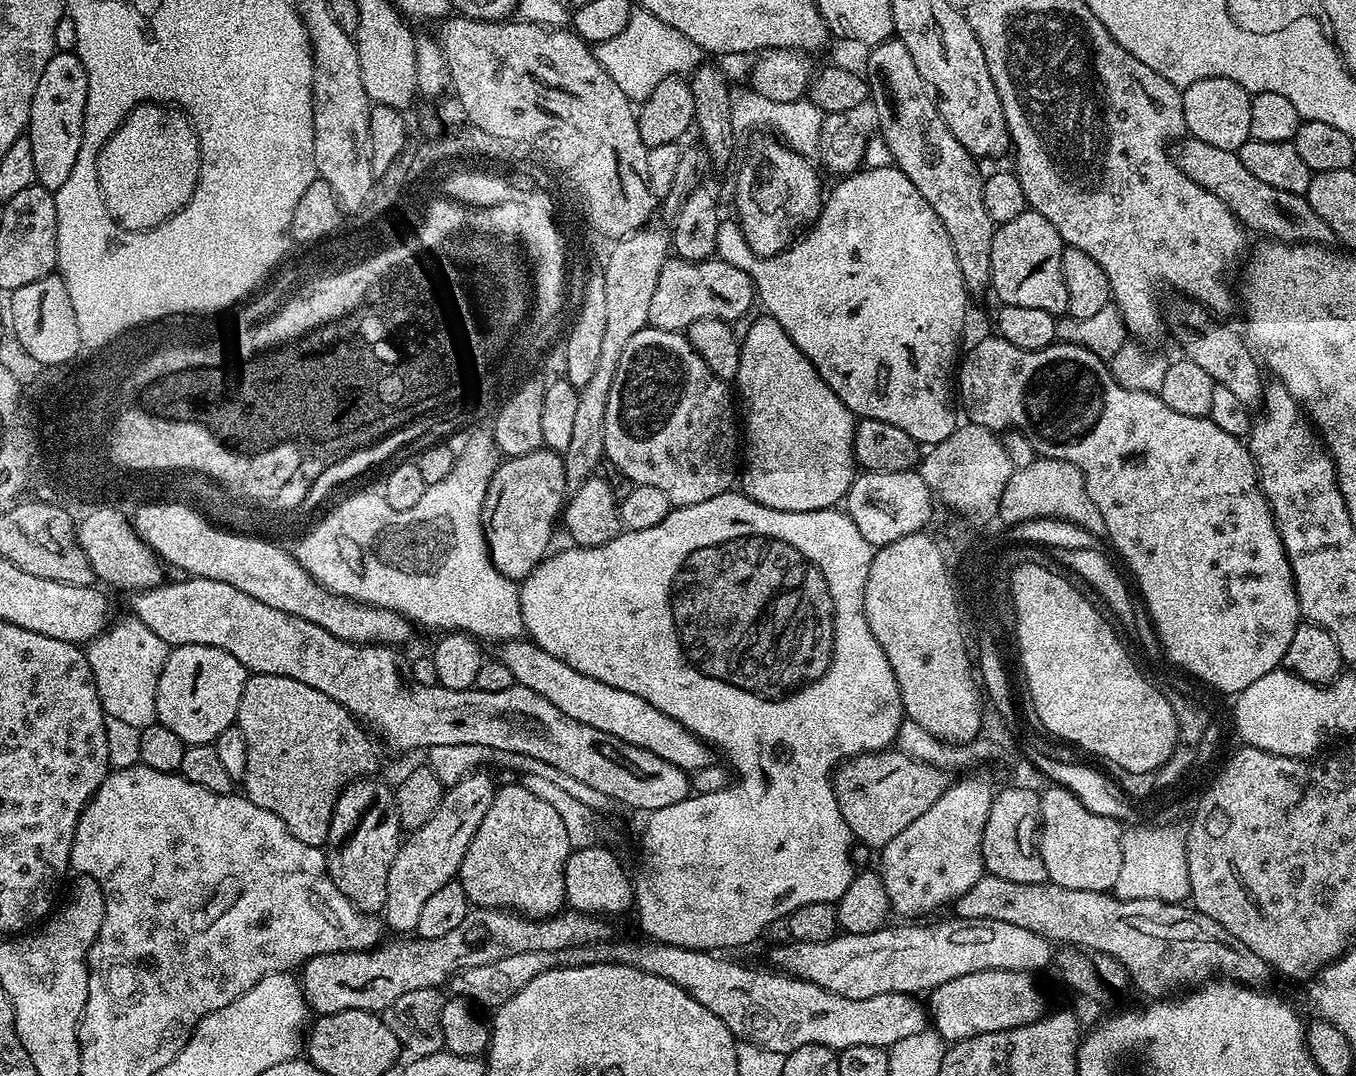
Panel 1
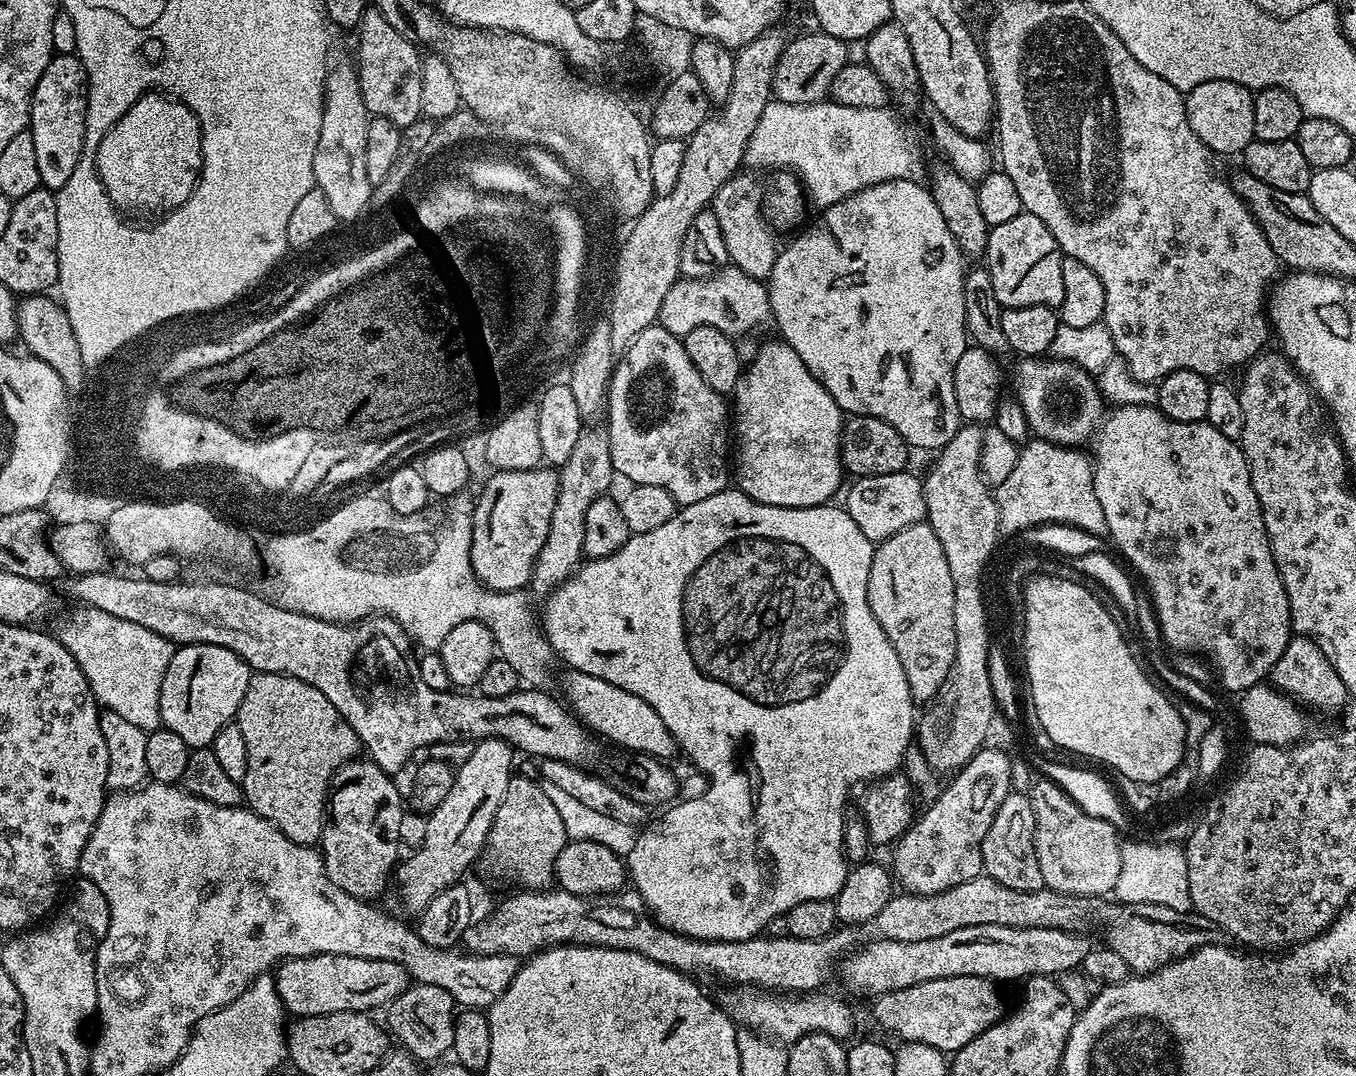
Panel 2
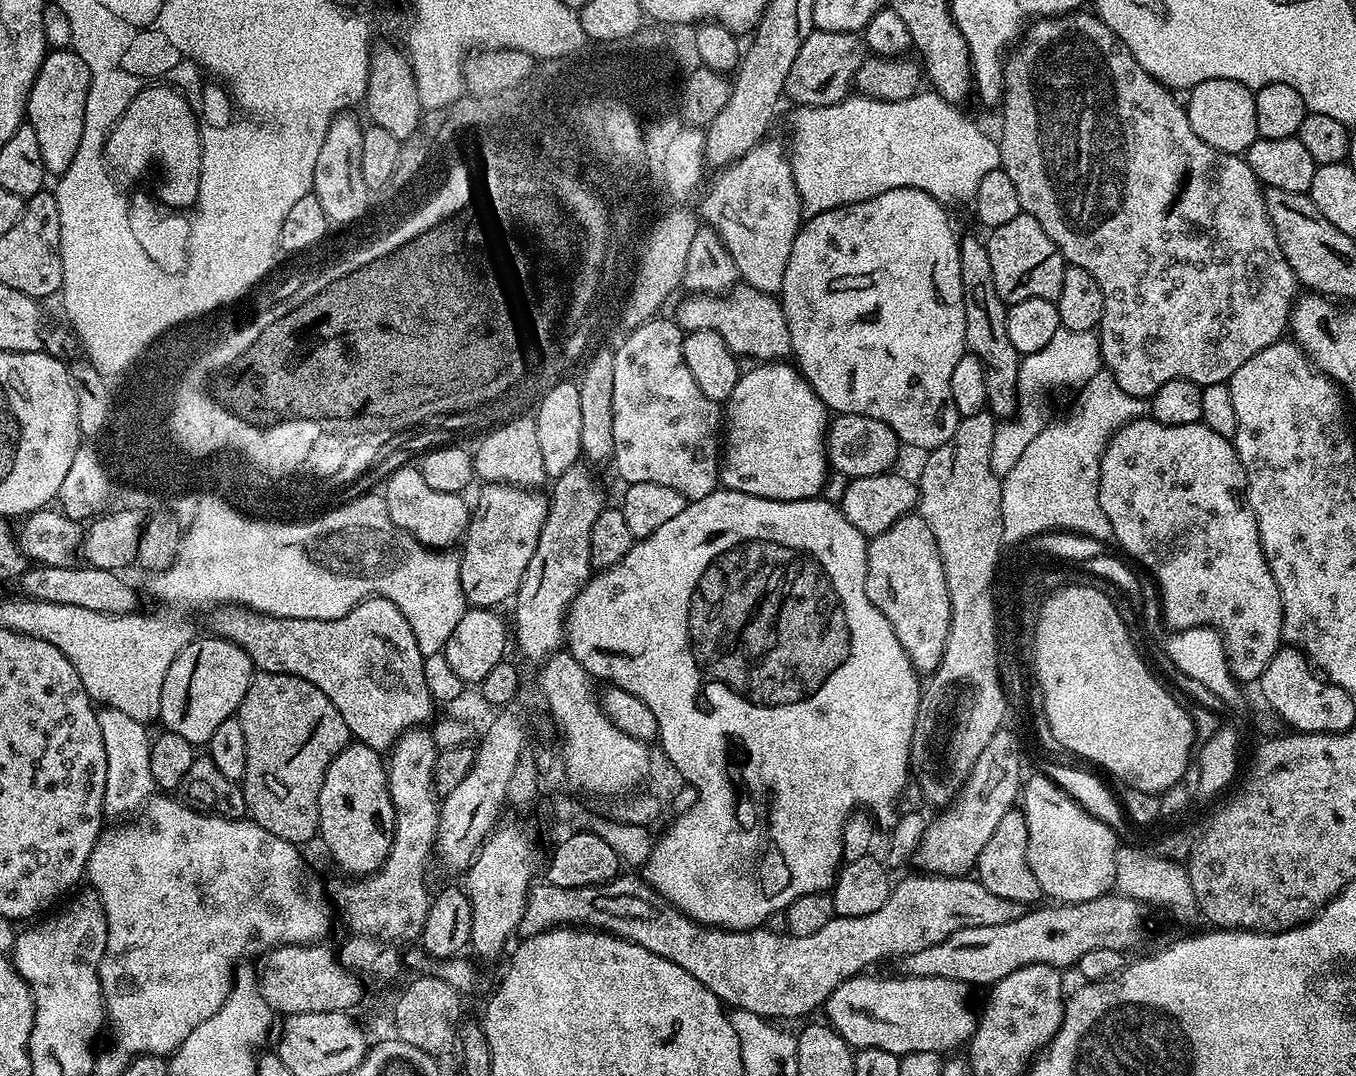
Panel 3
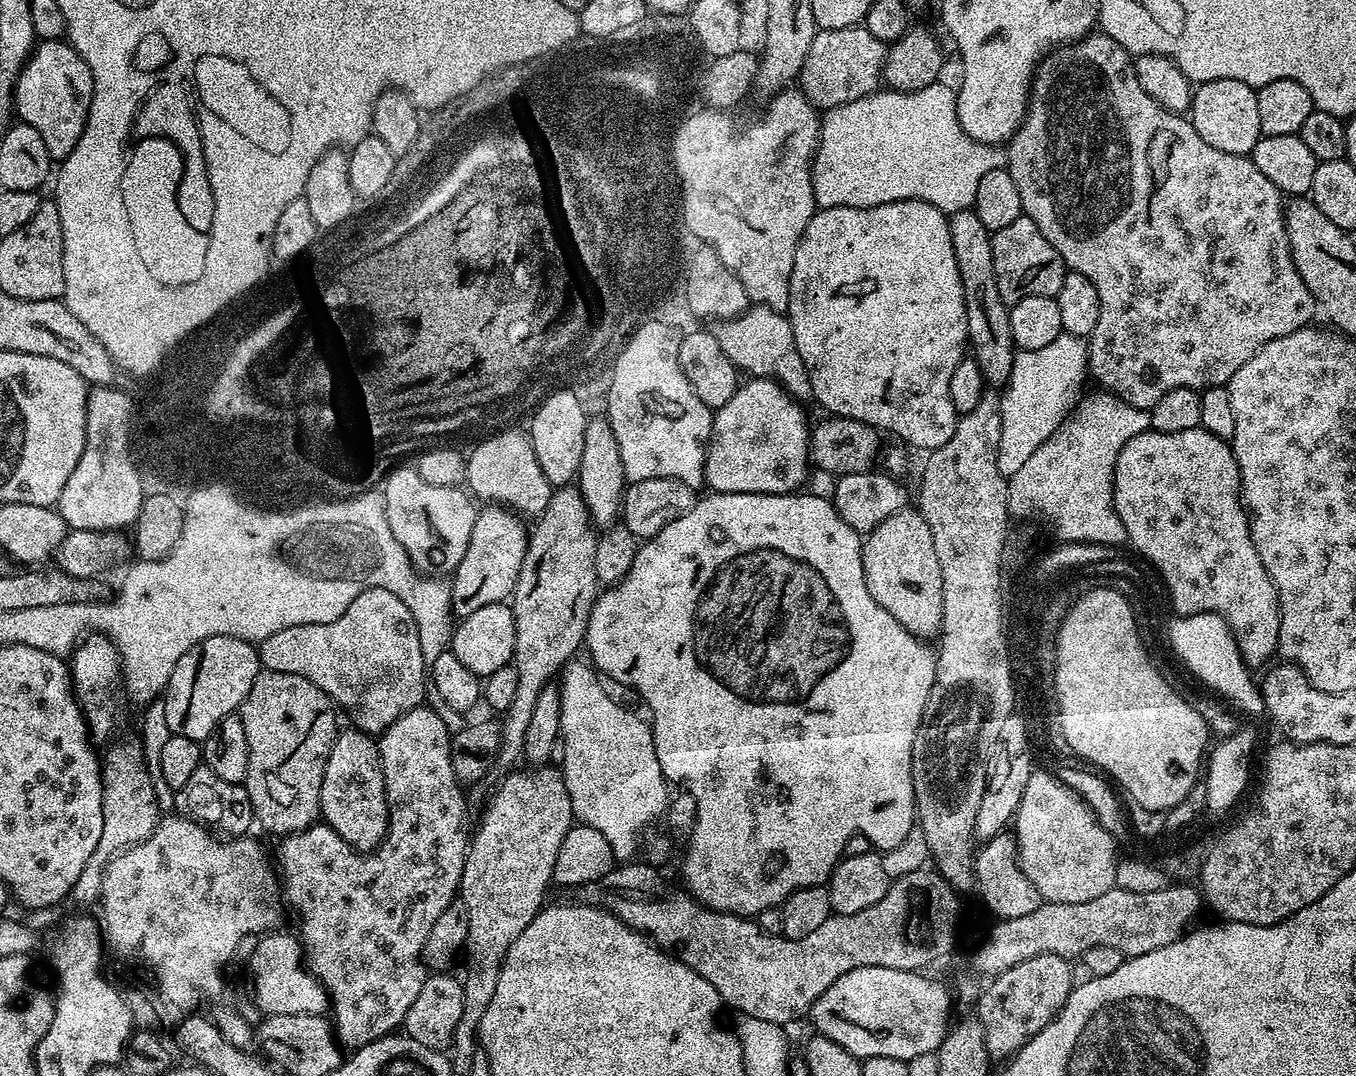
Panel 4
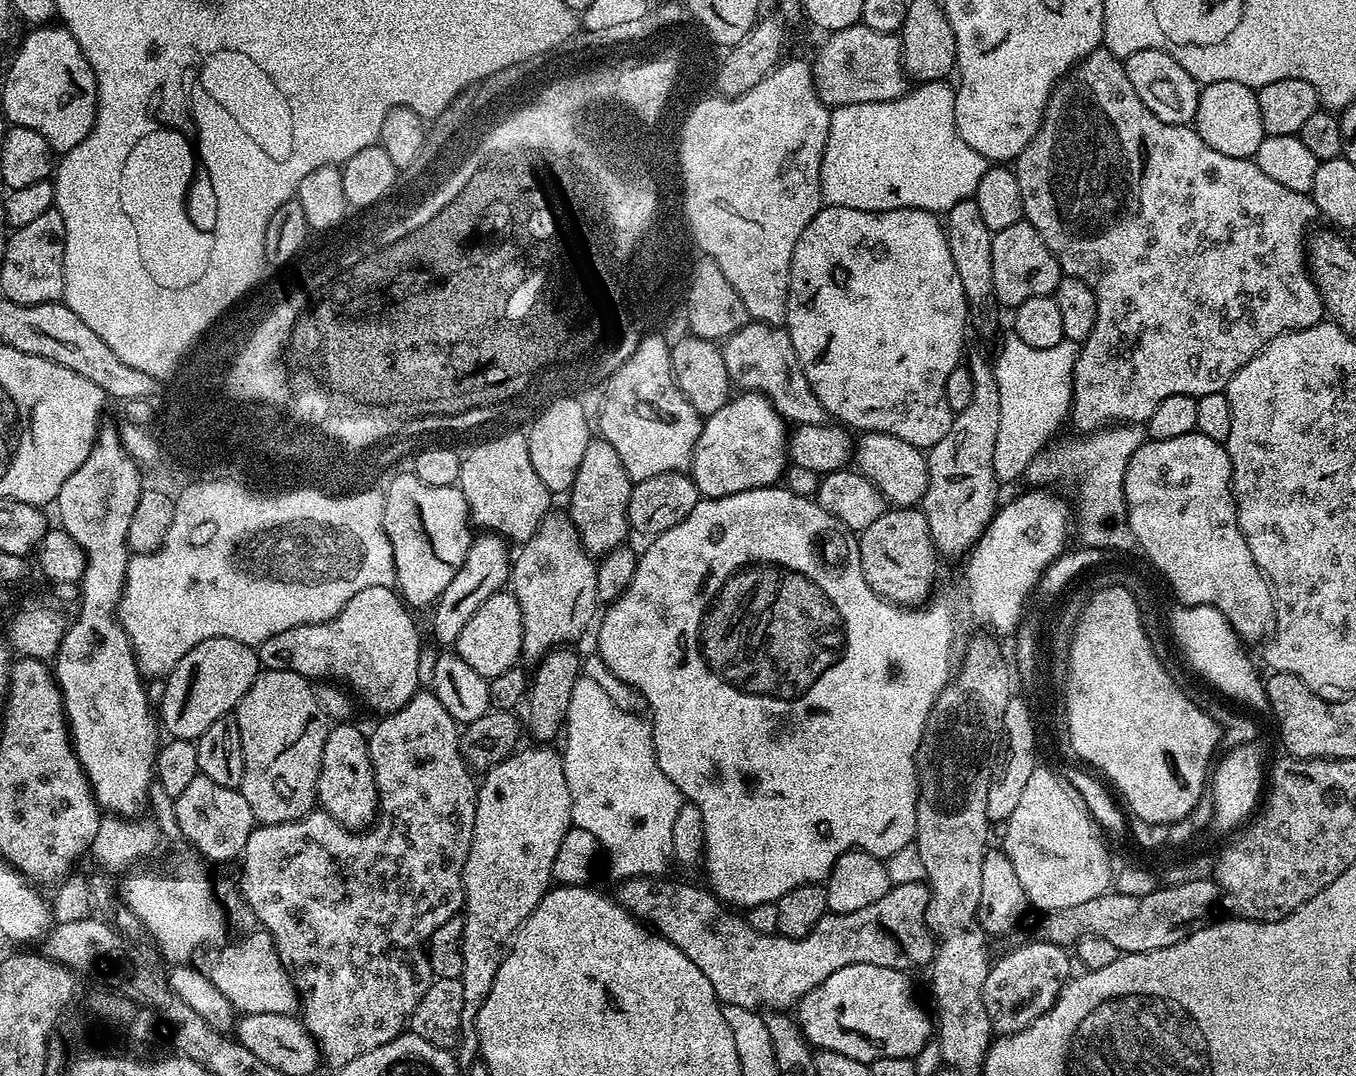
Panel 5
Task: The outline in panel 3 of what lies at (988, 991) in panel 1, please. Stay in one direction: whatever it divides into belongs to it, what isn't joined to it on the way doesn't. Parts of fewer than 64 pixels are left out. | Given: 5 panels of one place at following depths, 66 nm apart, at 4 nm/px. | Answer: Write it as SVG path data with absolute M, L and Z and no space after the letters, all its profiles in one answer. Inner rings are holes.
M861 974L851 976L846 982L842 982L839 986L828 995L828 1000L824 1003L822 1012L826 1014L827 1023L831 1024L832 1029L842 1037L846 1043L853 1049L859 1050L862 1048L877 1048L878 1050L890 1050L896 1056L901 1058L908 1056L911 1052L939 1052L941 1054L951 1053L959 1046L967 1045L972 1036L976 1032L978 1023L977 1013L972 1013L972 1004L968 1001L969 985L951 980L950 978L930 978L929 976L909 976L907 974L899 974L900 976L868 976L872 974Z

